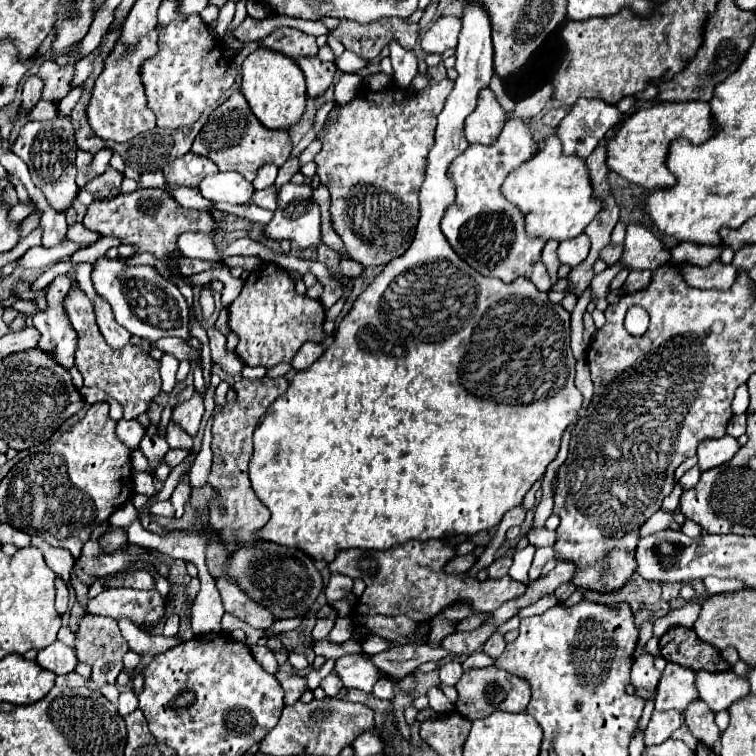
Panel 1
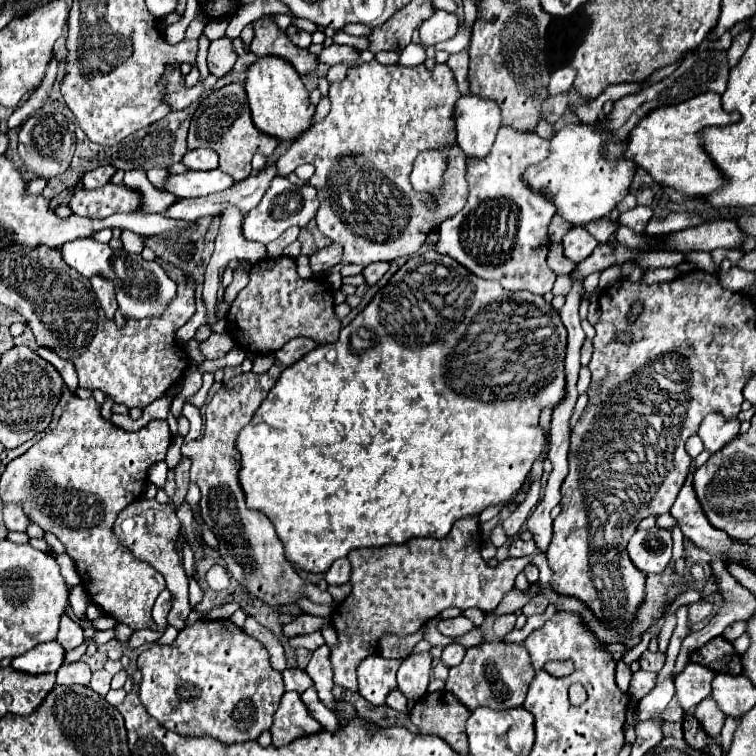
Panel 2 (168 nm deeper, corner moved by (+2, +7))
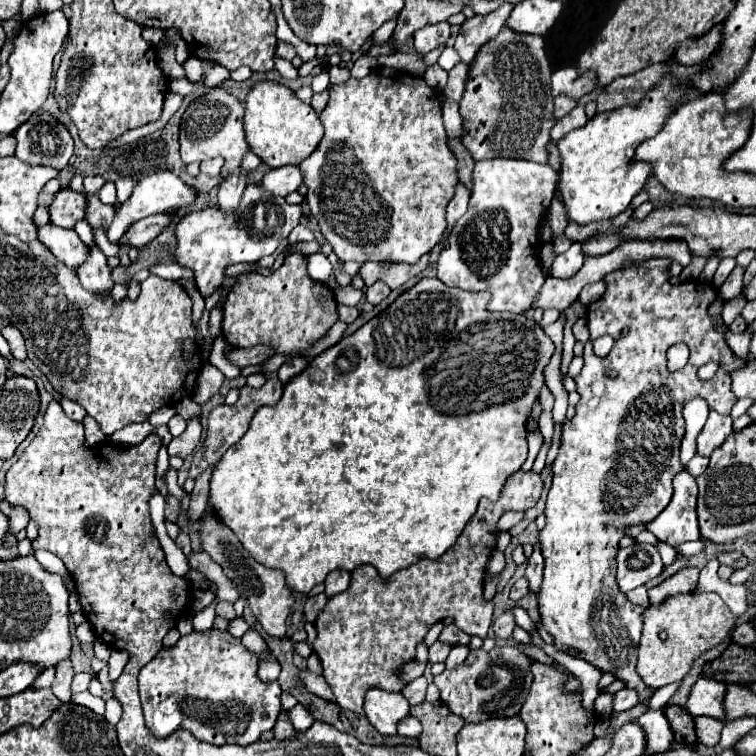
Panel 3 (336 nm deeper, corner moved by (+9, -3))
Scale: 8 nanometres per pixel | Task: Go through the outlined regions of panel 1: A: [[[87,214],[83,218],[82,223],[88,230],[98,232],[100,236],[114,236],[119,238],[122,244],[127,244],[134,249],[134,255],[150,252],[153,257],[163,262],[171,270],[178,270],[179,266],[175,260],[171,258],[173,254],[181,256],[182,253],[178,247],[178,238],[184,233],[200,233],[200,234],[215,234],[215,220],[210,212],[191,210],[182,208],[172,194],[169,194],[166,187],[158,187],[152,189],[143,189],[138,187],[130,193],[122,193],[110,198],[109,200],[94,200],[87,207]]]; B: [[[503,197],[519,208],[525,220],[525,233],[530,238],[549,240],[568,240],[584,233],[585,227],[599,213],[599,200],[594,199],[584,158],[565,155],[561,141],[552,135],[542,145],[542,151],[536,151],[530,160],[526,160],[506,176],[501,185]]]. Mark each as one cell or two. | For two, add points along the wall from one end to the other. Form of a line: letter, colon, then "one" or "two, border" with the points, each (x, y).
A: one
B: one

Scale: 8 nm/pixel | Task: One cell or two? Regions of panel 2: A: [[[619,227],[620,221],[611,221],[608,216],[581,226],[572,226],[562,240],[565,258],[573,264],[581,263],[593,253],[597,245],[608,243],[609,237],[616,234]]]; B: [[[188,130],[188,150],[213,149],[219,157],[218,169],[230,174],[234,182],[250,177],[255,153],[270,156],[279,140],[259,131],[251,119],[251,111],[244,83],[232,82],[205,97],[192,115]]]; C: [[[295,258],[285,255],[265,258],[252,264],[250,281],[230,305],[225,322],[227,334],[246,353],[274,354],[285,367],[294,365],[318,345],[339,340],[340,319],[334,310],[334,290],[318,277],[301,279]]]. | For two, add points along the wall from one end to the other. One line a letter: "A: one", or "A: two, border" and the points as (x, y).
A: two, border (579, 226), (584, 228), (599, 243)
B: one
C: two, border (318, 344), (308, 337), (295, 337), (273, 353)

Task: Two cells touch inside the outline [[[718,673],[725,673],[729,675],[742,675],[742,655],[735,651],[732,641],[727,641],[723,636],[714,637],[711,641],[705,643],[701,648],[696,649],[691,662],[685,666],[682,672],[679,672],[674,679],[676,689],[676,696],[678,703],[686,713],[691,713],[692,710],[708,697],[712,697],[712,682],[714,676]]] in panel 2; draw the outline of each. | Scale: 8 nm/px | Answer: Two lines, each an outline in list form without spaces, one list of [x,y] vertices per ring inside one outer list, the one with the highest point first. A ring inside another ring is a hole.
[[[723,636],[714,637],[701,648],[696,649],[691,662],[710,668],[714,672],[729,675],[742,675],[742,655],[735,651],[732,641]]]
[[[689,662],[685,669],[676,675],[676,696],[686,713],[691,713],[701,701],[712,697],[712,682],[717,675],[710,668],[693,662]]]

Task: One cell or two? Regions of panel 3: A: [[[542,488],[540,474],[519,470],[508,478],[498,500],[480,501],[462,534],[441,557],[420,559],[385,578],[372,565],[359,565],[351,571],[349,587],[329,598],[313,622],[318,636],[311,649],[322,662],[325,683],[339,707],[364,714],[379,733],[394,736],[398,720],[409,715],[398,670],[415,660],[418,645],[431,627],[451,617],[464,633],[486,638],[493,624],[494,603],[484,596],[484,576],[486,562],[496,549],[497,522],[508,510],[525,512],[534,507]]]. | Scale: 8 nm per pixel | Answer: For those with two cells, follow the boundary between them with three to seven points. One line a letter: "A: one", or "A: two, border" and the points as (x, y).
A: two, border (401, 692), (371, 686), (363, 696), (363, 713)

